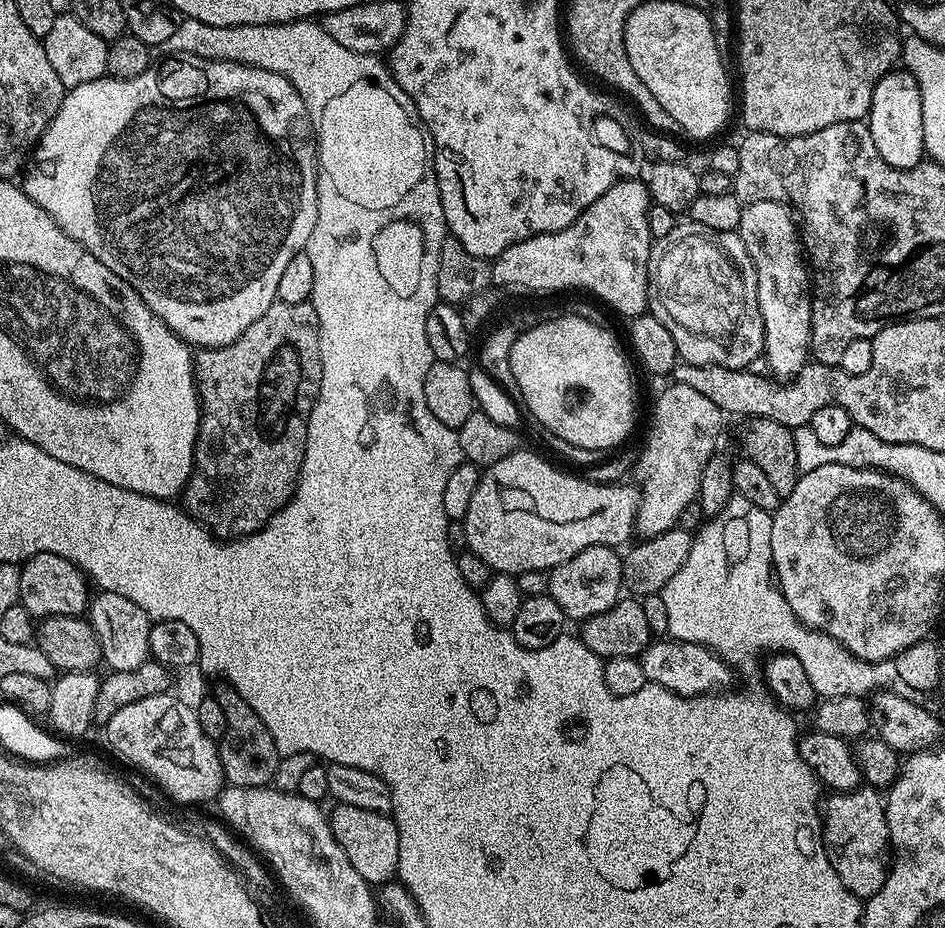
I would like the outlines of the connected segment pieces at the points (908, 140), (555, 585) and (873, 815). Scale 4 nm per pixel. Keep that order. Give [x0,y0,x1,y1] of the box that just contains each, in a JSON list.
[[866,70,925,168],[547,544,624,621],[822,786,890,902]]

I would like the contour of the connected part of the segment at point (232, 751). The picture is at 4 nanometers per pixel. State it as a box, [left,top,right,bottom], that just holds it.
[214,682,282,788]

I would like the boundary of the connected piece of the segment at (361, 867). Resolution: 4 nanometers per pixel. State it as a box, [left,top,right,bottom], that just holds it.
[330,803,398,886]

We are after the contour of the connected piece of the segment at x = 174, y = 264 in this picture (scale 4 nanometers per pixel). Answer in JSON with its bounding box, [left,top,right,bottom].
[22,54,321,349]

